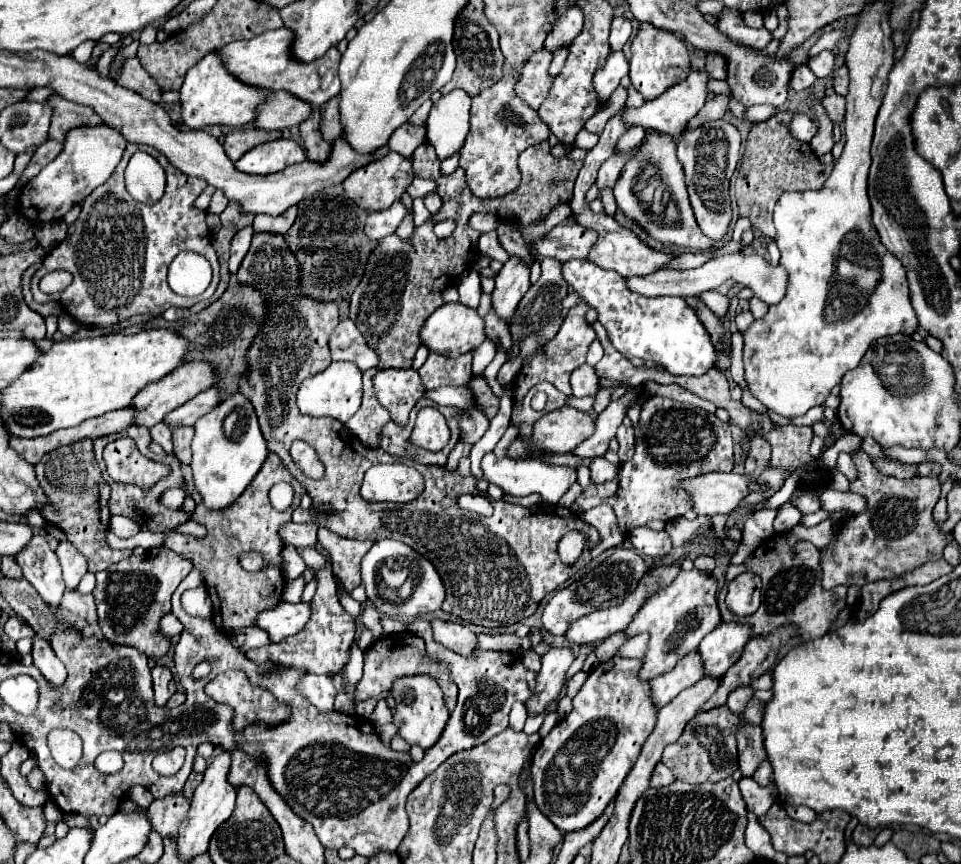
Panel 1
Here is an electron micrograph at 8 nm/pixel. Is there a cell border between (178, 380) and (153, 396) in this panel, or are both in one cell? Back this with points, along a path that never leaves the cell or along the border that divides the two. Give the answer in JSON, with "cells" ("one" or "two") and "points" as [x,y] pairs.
{"cells":"one","points":[[163,390]]}

